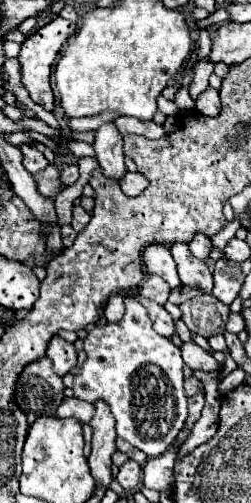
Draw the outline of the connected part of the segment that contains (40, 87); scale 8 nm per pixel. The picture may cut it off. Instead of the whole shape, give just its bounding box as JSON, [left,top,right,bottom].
[19,16,75,110]

